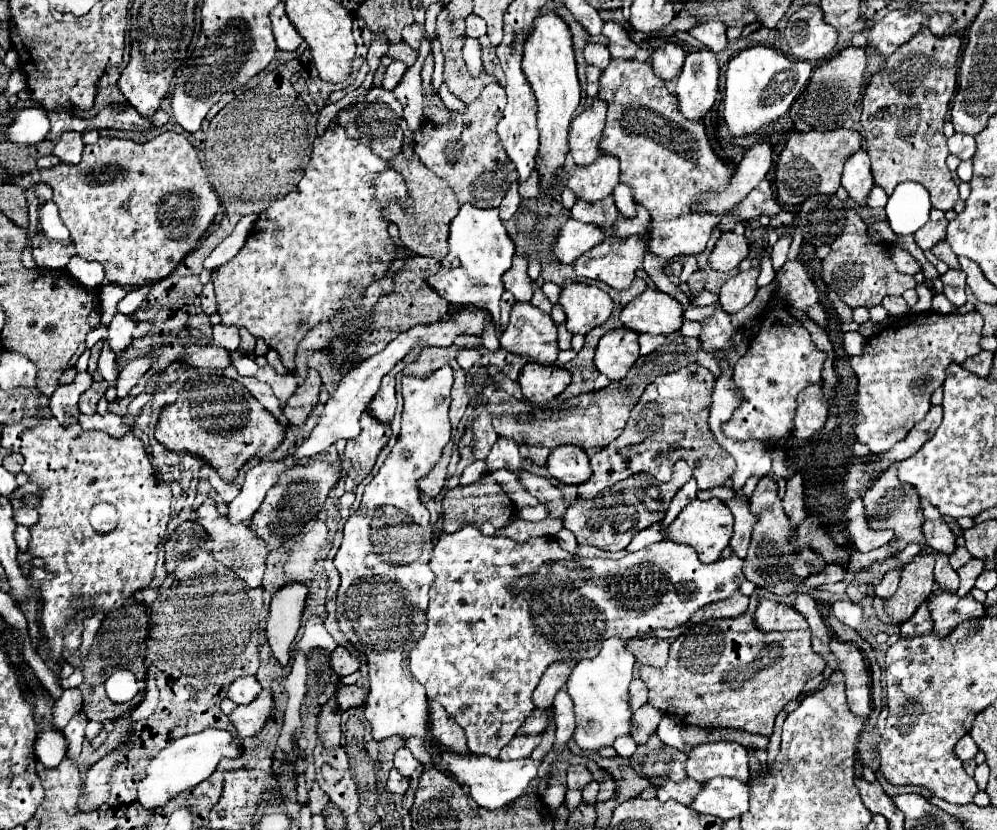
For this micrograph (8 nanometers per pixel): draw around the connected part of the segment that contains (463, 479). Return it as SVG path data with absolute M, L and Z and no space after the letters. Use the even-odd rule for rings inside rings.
M478 460L469 465L465 471L463 471L459 481L461 485L467 485L479 480L484 474L489 473L489 469L485 461Z

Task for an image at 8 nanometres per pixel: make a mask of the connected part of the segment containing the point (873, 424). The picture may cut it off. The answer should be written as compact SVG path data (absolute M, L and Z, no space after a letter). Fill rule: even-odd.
M907 313L891 321L877 337L869 339L859 357L851 357L851 367L859 379L855 397L855 435L871 453L885 453L919 423L931 403L931 393L945 381L945 367L951 361L963 363L981 351L981 313Z

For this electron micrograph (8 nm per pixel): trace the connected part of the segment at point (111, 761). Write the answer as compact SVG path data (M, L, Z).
M113 751L113 753L105 755L103 759L99 759L93 767L89 767L87 777L83 781L83 793L77 801L77 807L83 813L93 811L107 801L107 797L109 797L109 785L107 785L109 783L109 771L117 761L121 761L123 755L125 753L121 753L121 751Z

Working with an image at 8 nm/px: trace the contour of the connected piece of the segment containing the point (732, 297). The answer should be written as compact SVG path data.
M749 267L747 271L739 271L737 275L733 275L723 283L719 303L727 313L737 313L747 303L751 303L757 291L757 275L759 267Z

